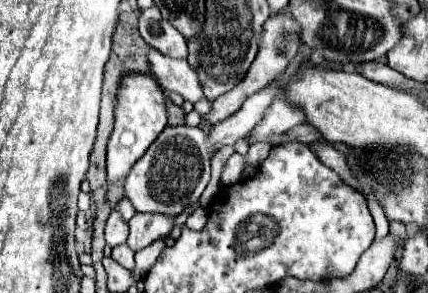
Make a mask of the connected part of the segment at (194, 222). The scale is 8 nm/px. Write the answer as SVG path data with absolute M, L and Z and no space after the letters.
M197 207L191 215L189 215L189 219L187 219L187 227L189 229L193 229L193 231L201 231L203 227L205 227L205 223L207 223L207 211L203 209L203 207Z

